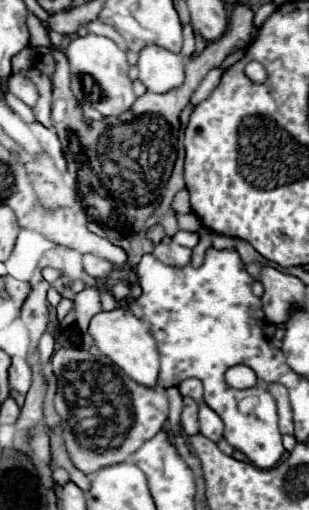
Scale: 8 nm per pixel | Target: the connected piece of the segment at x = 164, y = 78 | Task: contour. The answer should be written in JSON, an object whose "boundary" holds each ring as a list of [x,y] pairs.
{"boundary":[[[146,45],[136,63],[140,81],[152,93],[166,93],[184,81],[184,61],[180,55],[158,45]]]}

